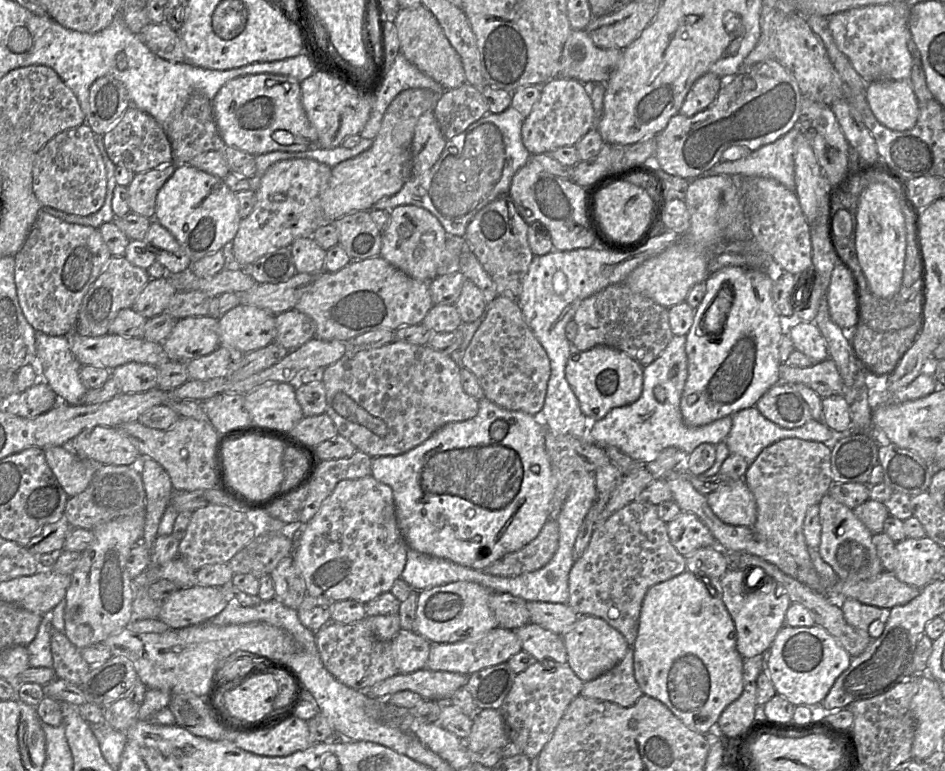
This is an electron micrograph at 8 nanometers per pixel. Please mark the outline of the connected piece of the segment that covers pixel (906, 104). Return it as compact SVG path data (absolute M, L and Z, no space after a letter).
M908 80L867 83L866 99L878 122L890 130L910 130L917 123L919 102Z

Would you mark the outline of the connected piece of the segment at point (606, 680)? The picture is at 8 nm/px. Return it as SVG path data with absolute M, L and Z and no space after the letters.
M632 646L614 668L584 682L580 693L583 697L609 701L622 707L633 706L643 694L635 679Z

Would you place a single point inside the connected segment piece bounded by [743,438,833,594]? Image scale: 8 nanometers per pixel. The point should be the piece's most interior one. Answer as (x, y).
(789, 476)

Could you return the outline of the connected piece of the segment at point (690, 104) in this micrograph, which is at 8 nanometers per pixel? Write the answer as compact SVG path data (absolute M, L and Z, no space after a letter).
M708 72L700 76L687 93L679 113L691 117L705 110L715 101L722 87L722 79L714 73Z

